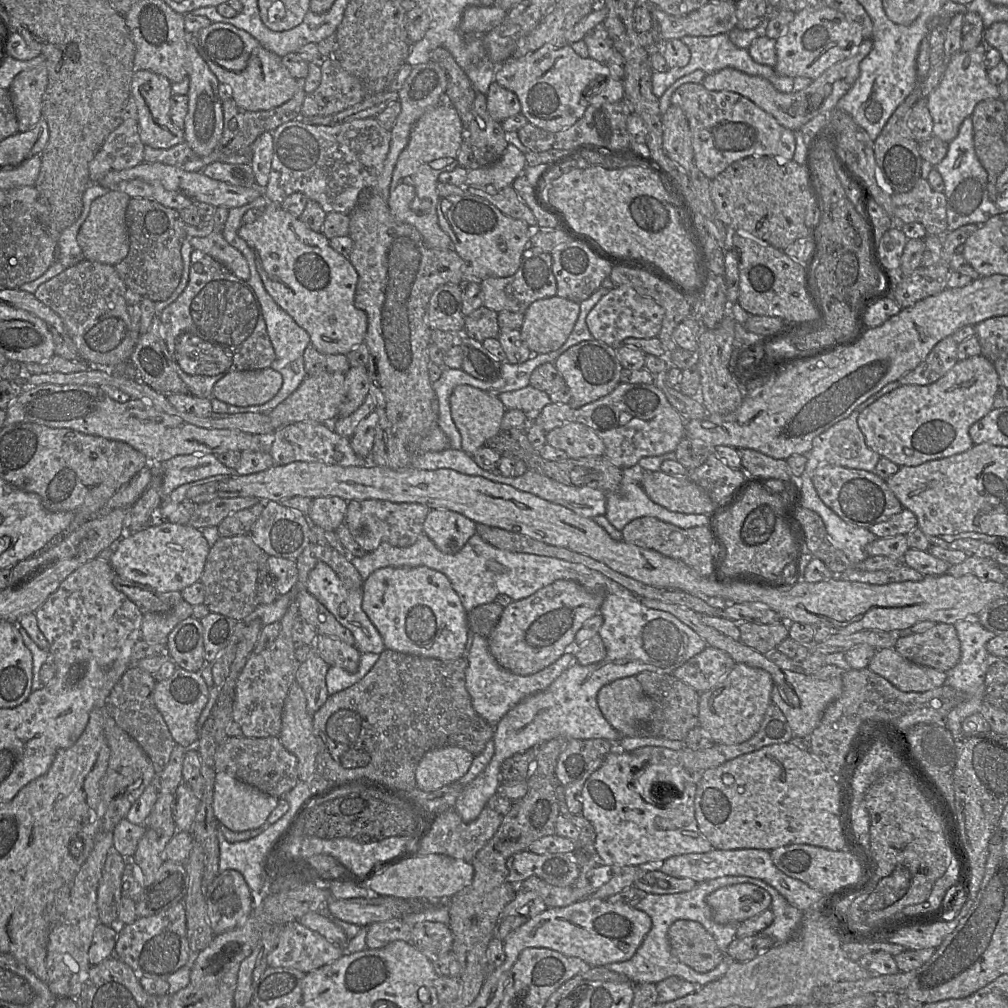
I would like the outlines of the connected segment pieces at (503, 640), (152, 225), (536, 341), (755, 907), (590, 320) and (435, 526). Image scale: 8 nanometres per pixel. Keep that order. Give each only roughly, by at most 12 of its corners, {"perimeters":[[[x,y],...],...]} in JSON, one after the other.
{"perimeters":[[[560,579],[503,608],[489,650],[529,675],[573,647],[602,592]],[[142,197],[126,210],[126,286],[167,300],[183,273],[179,211]],[[557,295],[524,312],[521,338],[533,354],[559,349],[580,305]],[[753,884],[722,887],[707,897],[719,924],[740,924],[771,908]],[[615,286],[586,324],[610,347],[657,337],[664,309]],[[430,509],[423,532],[455,554],[476,524],[452,510]]]}

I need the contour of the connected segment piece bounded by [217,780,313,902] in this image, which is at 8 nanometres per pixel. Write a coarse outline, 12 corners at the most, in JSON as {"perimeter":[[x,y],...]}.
{"perimeter":[[299,780],[289,810],[258,836],[227,841],[218,823],[219,872],[241,873],[254,902],[284,870],[282,845],[312,795]]}

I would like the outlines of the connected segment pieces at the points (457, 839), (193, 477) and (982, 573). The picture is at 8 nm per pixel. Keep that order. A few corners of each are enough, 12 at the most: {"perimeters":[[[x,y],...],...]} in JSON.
{"perimeters":[[[494,795],[464,822],[455,808],[435,815],[416,856],[465,862],[496,833],[511,806]],[[215,454],[178,455],[161,471],[164,498],[183,484],[235,472]],[[970,555],[945,574],[971,574],[1004,585],[1007,577],[994,558]]]}

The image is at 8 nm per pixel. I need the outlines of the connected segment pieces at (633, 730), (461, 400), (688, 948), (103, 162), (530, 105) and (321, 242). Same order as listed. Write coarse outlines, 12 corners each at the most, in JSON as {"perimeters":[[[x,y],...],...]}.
{"perimeters":[[[635,676],[597,694],[607,722],[640,737],[654,712]],[[469,385],[450,396],[461,450],[473,455],[501,431],[498,396]],[[675,921],[672,954],[698,973],[724,960],[698,922]],[[124,120],[90,162],[91,183],[143,162],[137,120]],[[570,44],[498,65],[529,123],[559,132],[611,73]],[[279,204],[238,235],[319,352],[365,341],[358,274]]]}

